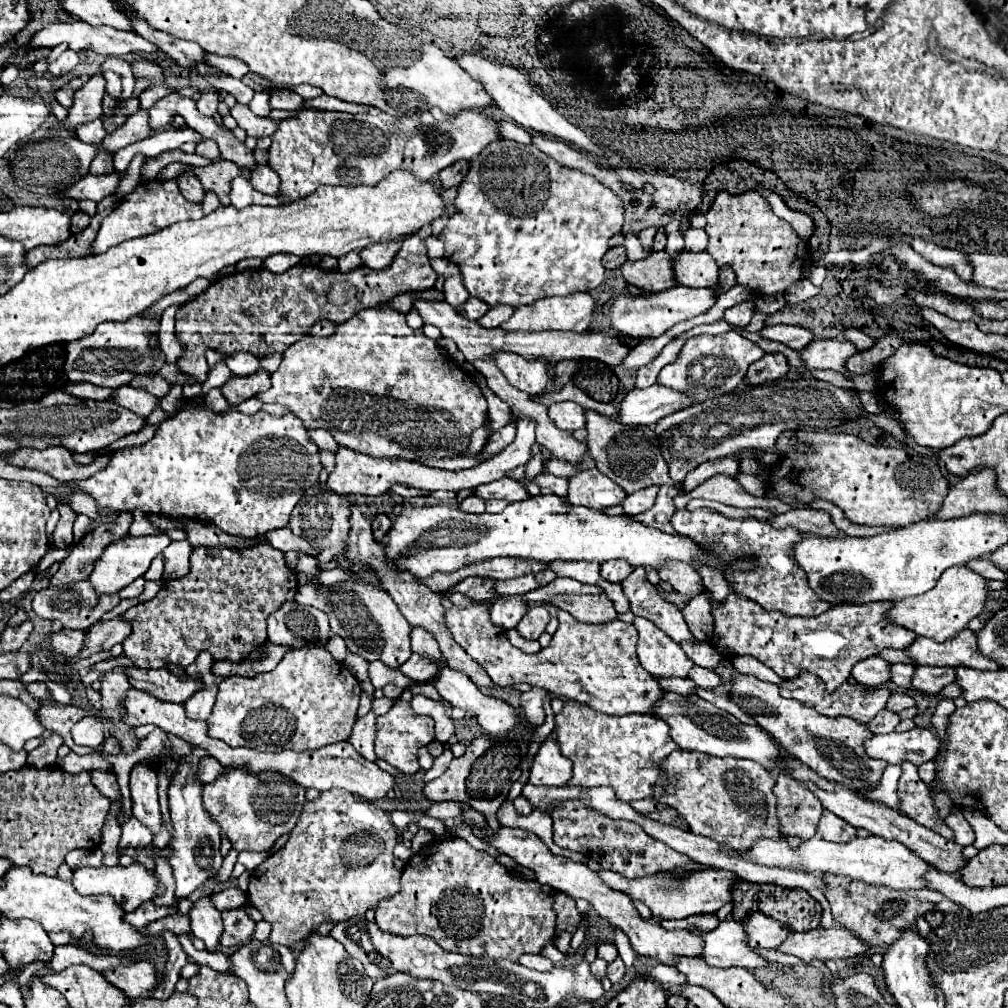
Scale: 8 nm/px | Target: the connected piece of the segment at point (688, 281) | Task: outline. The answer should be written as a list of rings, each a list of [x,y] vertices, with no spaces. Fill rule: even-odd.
[[[707,251],[701,253],[679,253],[675,257],[675,277],[685,287],[711,287],[717,289],[719,265]]]

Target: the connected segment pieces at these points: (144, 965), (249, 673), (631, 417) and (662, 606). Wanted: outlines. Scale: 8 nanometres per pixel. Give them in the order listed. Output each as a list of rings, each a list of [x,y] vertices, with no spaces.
[[[139,961],[127,967],[115,967],[103,971],[105,979],[119,987],[127,997],[149,997],[149,993],[157,987],[159,975],[157,965],[151,961]]]
[[[267,641],[265,645],[261,645],[257,651],[253,651],[243,663],[231,663],[231,661],[215,661],[213,663],[213,673],[221,675],[221,677],[229,677],[229,675],[243,675],[243,677],[255,677],[261,671],[271,671],[275,669],[275,665],[283,659],[283,655],[287,653],[287,647],[281,645],[273,645],[271,641]]]
[[[651,385],[629,391],[617,405],[617,413],[611,419],[621,421],[623,425],[653,425],[661,417],[689,405],[691,401],[687,401],[683,393],[663,385]]]
[[[633,569],[633,573],[621,585],[635,615],[653,621],[663,633],[667,633],[677,643],[695,641],[679,605],[663,599],[659,589],[649,583],[645,569]]]

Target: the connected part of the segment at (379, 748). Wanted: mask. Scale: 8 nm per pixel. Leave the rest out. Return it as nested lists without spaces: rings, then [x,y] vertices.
[[[395,701],[395,705],[377,717],[377,737],[375,737],[375,753],[379,759],[385,759],[403,775],[415,775],[421,767],[417,763],[417,749],[431,743],[435,739],[433,719],[427,715],[413,713],[407,701]]]

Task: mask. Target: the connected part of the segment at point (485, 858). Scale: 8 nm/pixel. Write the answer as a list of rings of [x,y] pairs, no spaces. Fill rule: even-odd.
[[[451,837],[433,841],[415,853],[401,875],[401,889],[397,895],[381,901],[375,909],[377,925],[391,935],[429,935],[445,951],[455,951],[471,957],[495,957],[517,961],[525,953],[541,953],[541,949],[555,939],[557,915],[553,911],[553,889],[533,879],[519,879],[511,875],[487,851],[473,849],[465,839]]]

